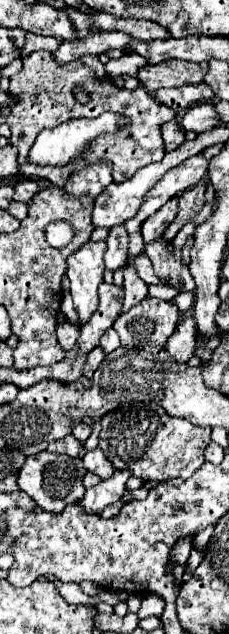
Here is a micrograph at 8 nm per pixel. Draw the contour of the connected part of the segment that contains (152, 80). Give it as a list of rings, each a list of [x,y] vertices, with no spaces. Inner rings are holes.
[[[162,61],[158,65],[146,65],[140,69],[138,79],[146,87],[148,93],[154,93],[162,87],[182,87],[190,83],[200,83],[206,71],[200,63],[188,61]]]

